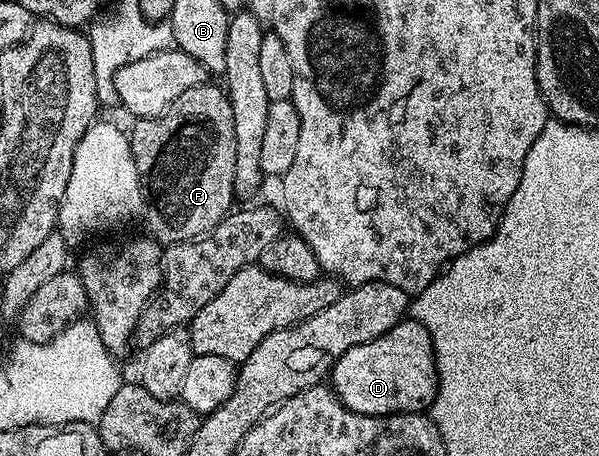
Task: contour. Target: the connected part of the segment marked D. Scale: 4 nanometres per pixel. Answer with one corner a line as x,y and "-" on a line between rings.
405,318
386,330
386,334
370,342
362,342
362,346
350,346
350,350
346,350
346,354
342,354
342,358
338,358
332,367
330,387
347,408
358,414
395,416
402,412
427,413
436,397
436,355
426,326
417,320

